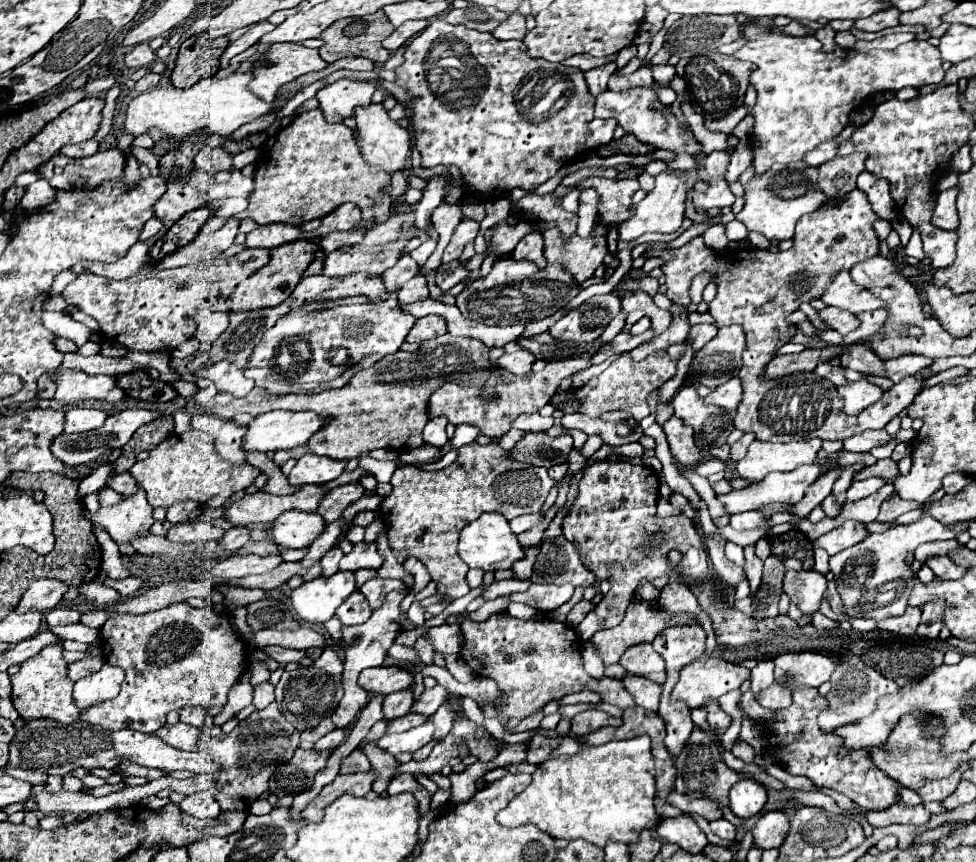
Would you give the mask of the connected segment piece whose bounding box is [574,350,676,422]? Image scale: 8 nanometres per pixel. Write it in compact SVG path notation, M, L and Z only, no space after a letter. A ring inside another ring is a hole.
M656 350L650 356L646 356L646 360L640 360L640 362L634 362L630 352L624 352L624 354L618 354L618 358L600 376L590 378L574 394L576 398L582 400L580 412L588 416L600 416L602 412L608 412L608 410L626 410L634 416L636 422L640 422L650 414L648 396L666 380L670 380L674 374L676 374L676 362L670 358L666 350Z

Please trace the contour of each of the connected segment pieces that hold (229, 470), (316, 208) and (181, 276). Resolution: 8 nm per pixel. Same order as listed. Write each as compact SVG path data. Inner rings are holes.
M190 430L184 434L172 434L150 450L146 460L136 462L130 474L146 490L148 502L152 506L170 506L178 500L196 500L206 506L222 506L234 492L244 490L260 474L258 468L244 464L232 466L218 456L214 448L214 438L200 430Z
M320 108L298 114L290 126L268 138L264 156L256 158L254 192L250 206L233 216L239 221L252 218L258 224L294 224L302 226L308 220L324 218L344 202L352 202L362 210L366 226L388 220L392 198L386 192L390 176L382 168L370 168L360 156L352 128L330 124ZM286 188L286 190L284 190Z
M248 248L232 258L204 262L204 268L182 266L170 270L148 270L128 280L108 280L92 272L78 274L62 292L72 306L78 306L88 316L96 318L100 332L128 350L174 350L196 330L194 316L204 310L228 312L226 300L234 286L268 262L268 250Z

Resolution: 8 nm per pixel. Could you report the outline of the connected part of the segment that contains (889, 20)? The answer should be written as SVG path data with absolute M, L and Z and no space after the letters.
M886 8L886 10L880 10L880 12L874 12L872 16L868 18L860 18L854 22L854 26L858 30L864 30L864 32L878 32L882 28L888 28L888 26L898 26L898 10L896 8Z

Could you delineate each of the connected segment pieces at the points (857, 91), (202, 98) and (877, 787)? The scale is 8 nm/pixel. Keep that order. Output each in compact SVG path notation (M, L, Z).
M748 24L742 38L746 44L734 52L734 58L756 64L756 70L750 74L750 84L758 92L758 102L750 112L754 116L750 144L754 148L752 166L756 174L766 172L774 162L804 160L810 150L834 140L846 128L850 112L872 92L896 92L904 86L922 88L944 80L940 50L926 40L912 40L894 50L852 50L838 58L824 52L814 36L796 38L758 24Z
M230 74L226 78L208 76L200 82L196 82L190 88L174 88L174 86L156 86L152 90L146 90L130 100L126 110L126 120L122 130L132 136L146 134L150 128L158 128L160 132L172 134L176 138L196 132L196 130L208 130L214 134L230 136L234 130L238 130L242 124L256 120L258 116L272 112L274 108L282 108L282 102L266 104L260 98L256 98L248 90L248 82L252 80L252 74Z
M796 688L792 694L792 704L784 710L778 710L776 716L764 724L764 750L774 756L776 746L776 764L790 774L806 776L820 788L836 790L848 796L858 804L860 810L884 810L890 804L898 802L900 784L880 772L870 758L870 750L848 750L844 748L844 740L836 736L836 732L822 732L818 728L818 714L828 708L826 696L822 696L816 688Z

